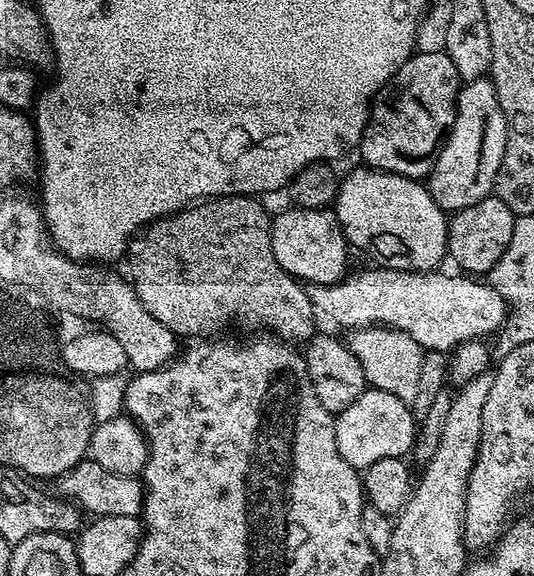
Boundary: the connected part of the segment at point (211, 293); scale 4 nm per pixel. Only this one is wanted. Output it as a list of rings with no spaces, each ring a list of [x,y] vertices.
[[[255,196],[201,200],[173,215],[153,220],[132,237],[126,261],[134,294],[138,294],[138,302],[177,338],[212,338],[223,333],[220,331],[231,320],[248,328],[269,328],[275,339],[293,346],[303,346],[317,335],[318,313],[301,281],[278,266],[272,249],[270,212],[260,202]]]

